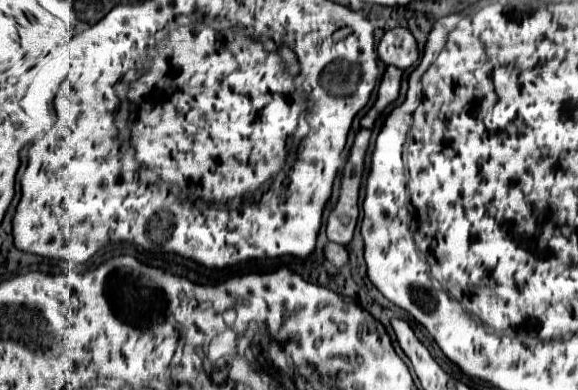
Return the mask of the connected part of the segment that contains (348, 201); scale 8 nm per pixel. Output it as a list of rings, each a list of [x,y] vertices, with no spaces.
[[[361,128],[353,140],[349,156],[343,166],[339,198],[327,218],[327,238],[337,244],[349,244],[357,226],[357,198],[359,198],[359,182],[363,174],[363,156],[371,138],[371,130]]]

